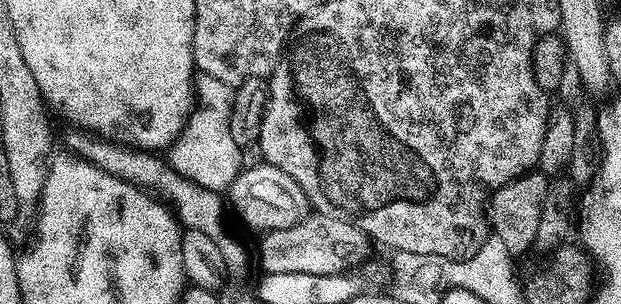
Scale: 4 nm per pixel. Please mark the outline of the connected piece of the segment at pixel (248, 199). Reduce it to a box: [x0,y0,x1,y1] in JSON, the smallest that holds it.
[227,163,311,234]

